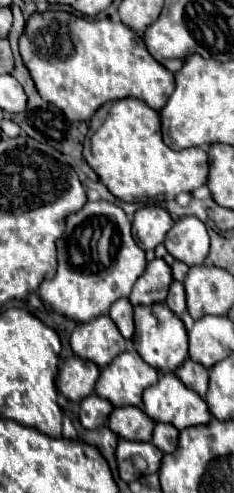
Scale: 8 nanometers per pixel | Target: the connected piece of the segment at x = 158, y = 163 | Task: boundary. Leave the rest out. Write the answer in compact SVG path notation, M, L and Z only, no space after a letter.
M135 98L115 100L115 104L103 106L107 110L105 122L91 134L89 148L85 148L85 160L97 172L99 180L109 188L113 196L123 202L147 204L147 198L165 202L179 192L191 192L207 184L209 162L203 148L171 150L161 138L159 112Z

